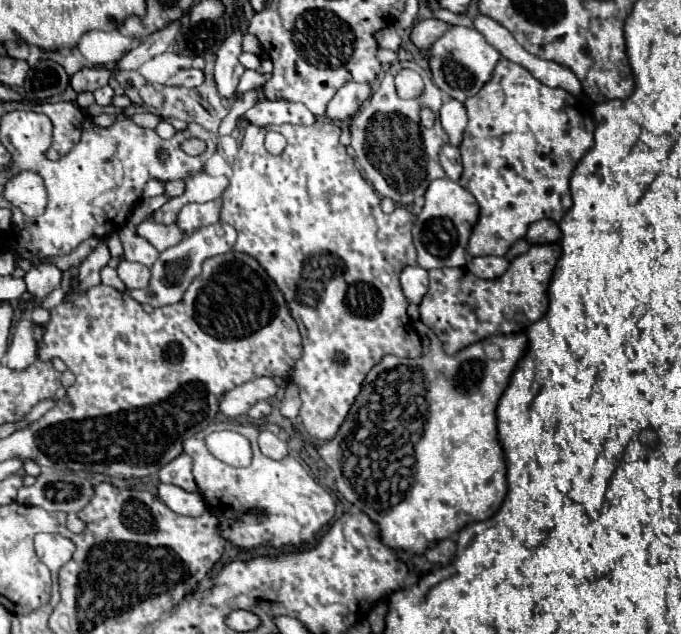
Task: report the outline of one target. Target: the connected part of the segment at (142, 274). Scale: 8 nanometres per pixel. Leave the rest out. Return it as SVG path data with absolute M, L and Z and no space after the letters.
M122 260L116 272L118 272L118 278L124 282L126 290L146 288L146 282L150 280L150 268L136 262L128 262L128 260Z

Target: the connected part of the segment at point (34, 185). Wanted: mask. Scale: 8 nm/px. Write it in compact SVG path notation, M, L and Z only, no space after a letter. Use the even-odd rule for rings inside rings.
M20 172L18 176L10 178L4 196L26 216L38 216L46 210L46 188L42 178L38 178L34 172Z

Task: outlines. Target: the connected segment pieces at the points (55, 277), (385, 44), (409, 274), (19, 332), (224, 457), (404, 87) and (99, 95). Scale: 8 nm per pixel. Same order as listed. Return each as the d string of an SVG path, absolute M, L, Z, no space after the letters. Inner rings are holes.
M40 264L36 268L30 268L28 274L24 276L30 292L30 300L24 302L20 300L20 310L22 314L30 314L32 308L40 306L40 302L60 286L62 282L62 272L54 264Z
M386 26L384 30L380 30L380 32L376 34L376 40L378 40L378 46L380 46L380 48L394 50L394 52L400 48L400 42L402 42L400 34L398 34L392 26Z
M408 266L400 276L400 284L408 302L420 304L420 300L428 290L428 272L420 266Z
M20 318L6 352L6 366L12 370L26 370L36 360L36 340L32 338L32 320Z
M212 432L206 436L206 446L212 456L226 462L228 466L250 466L252 450L250 442L236 432Z
M400 70L394 78L394 86L396 86L396 92L400 98L404 100L410 100L410 98L418 98L424 90L424 82L420 78L418 72L414 70Z
M104 86L102 90L96 90L96 92L94 92L94 98L96 98L96 104L98 104L98 106L106 108L106 106L110 106L110 104L112 104L114 90L112 90L110 86Z

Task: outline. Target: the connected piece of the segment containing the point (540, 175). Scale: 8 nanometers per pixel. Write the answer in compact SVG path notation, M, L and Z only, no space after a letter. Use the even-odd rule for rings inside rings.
M506 58L498 60L486 86L482 86L476 96L464 100L464 108L468 114L468 126L460 144L464 164L460 184L476 198L480 206L480 218L472 230L468 254L504 256L516 240L526 236L526 230L532 222L542 218L560 222L562 216L570 210L570 176L574 170L570 152L588 152L594 146L594 118L590 106L584 100L562 88L544 86L526 68Z

